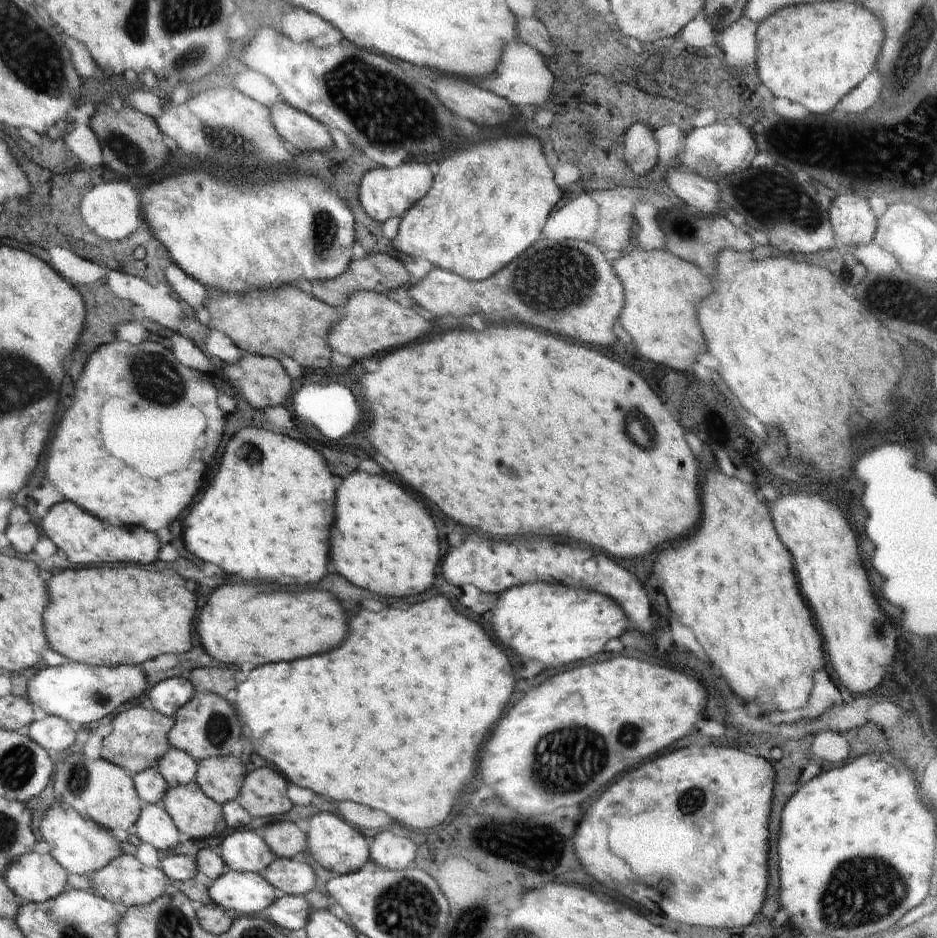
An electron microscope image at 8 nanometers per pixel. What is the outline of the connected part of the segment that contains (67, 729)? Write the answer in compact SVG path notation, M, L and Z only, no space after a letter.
M49 715L34 720L29 726L28 738L37 742L44 750L57 753L74 744L76 732L72 730L72 726L66 722L66 719Z

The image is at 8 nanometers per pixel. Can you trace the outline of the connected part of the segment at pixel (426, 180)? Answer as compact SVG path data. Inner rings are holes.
M408 162L398 168L375 168L368 170L360 182L359 202L364 212L375 221L381 223L390 220L390 218L401 218L405 212L408 212L418 200L426 196L434 182L434 175L427 164Z

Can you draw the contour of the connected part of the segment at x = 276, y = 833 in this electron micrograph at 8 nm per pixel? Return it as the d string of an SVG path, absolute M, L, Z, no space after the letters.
M292 821L272 822L261 828L259 833L276 857L292 859L307 851L306 832L302 832Z

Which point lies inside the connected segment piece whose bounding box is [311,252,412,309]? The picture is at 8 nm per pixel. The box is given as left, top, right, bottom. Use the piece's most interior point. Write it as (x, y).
(379, 273)

